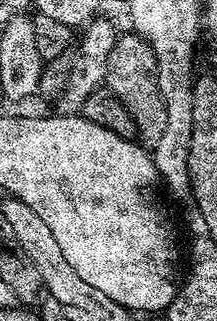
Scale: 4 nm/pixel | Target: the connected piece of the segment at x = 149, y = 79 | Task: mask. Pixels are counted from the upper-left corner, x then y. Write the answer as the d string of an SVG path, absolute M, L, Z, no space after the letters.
M119 35L118 40L112 46L112 54L108 54L105 87L109 88L112 94L116 94L116 98L124 102L128 114L132 114L132 122L136 122L137 143L147 150L152 150L160 142L168 126L168 110L160 94L156 54L152 54L152 46L148 46L143 36L129 35Z

